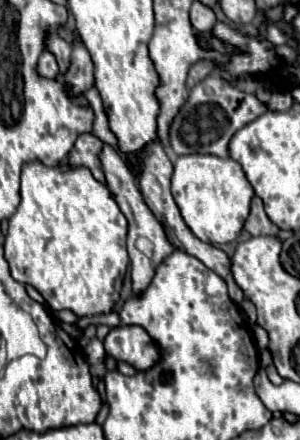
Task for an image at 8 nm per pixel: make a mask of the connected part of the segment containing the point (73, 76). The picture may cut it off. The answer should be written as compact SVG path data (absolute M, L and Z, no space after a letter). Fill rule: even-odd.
M76 44L72 48L72 66L70 66L70 70L64 78L60 76L60 80L64 84L70 84L72 94L82 94L94 84L92 70L94 70L94 66L92 66L92 60L90 60L90 54L88 54L86 46Z

